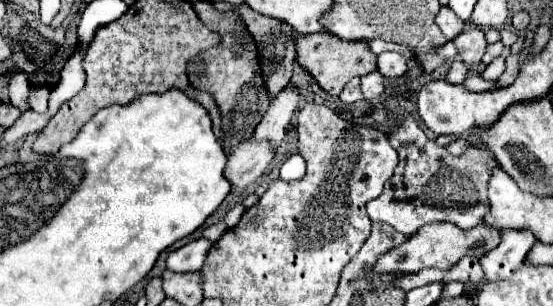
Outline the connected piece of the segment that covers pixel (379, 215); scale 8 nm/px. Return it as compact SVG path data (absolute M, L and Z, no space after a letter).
M404 119L390 131L390 143L396 147L400 163L394 175L384 183L384 191L370 201L368 217L372 221L388 223L402 235L414 235L420 227L430 223L456 223L460 229L472 229L482 223L486 207L486 183L496 159L480 145L470 145L462 155L450 155L438 147L418 127L414 119Z

